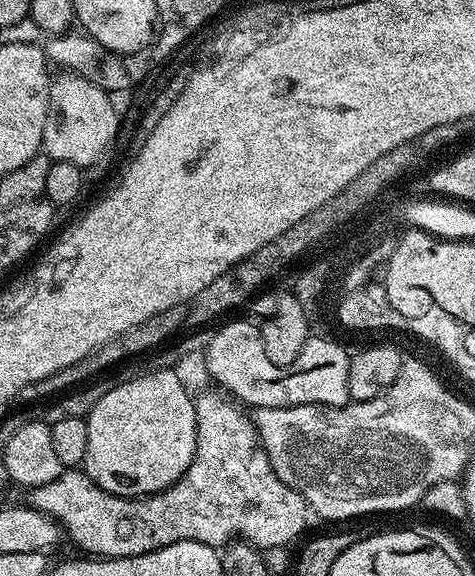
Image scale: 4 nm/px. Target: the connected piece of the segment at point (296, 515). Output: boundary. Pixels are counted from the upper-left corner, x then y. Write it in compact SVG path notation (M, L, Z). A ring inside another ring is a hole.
M223 391L204 392L195 397L196 456L190 466L168 488L152 492L149 496L111 496L98 486L83 470L64 470L54 482L38 486L27 493L27 503L37 511L51 516L68 536L81 548L81 553L92 558L119 558L141 556L162 550L174 542L202 542L217 550L233 543L237 538L254 544L261 550L280 548L300 536L308 524L308 503L278 474L268 461L266 450L260 445L260 435L252 417L239 403L233 402Z

